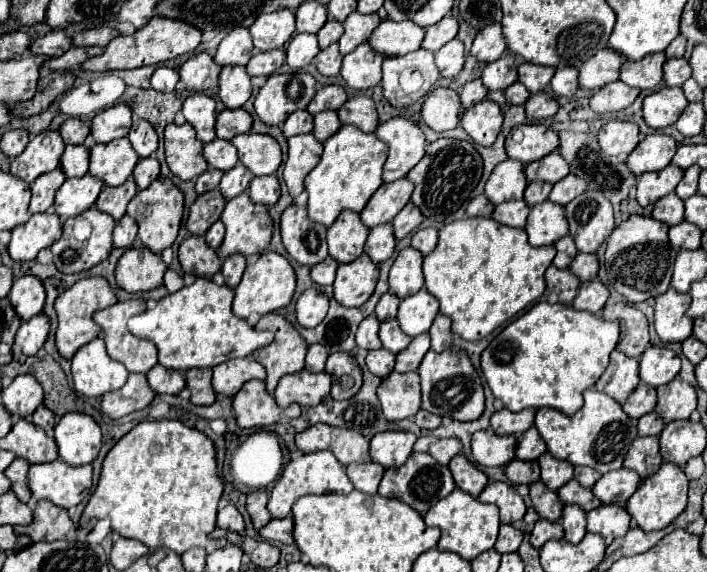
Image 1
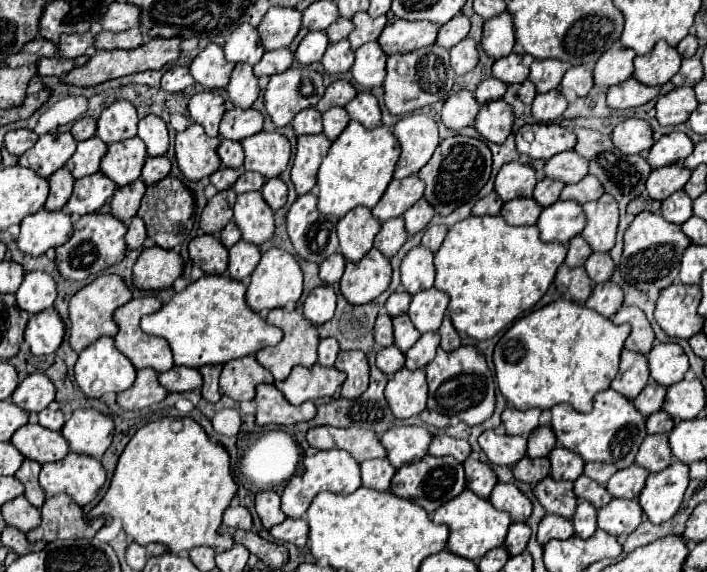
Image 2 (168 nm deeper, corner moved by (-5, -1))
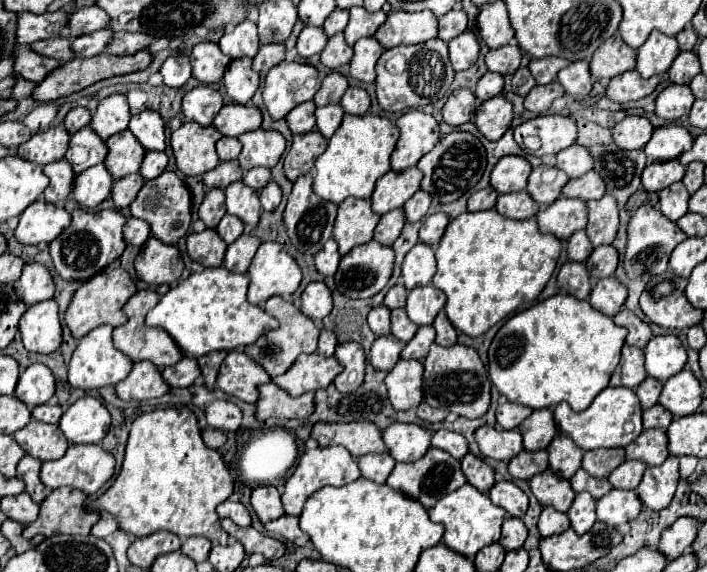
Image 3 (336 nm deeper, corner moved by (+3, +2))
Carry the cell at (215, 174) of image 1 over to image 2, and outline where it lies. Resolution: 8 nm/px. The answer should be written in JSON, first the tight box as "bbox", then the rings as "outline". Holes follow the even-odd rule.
{"bbox":[211,167,241,191],"outline":[[[221,167],[221,169],[217,169],[217,171],[211,175],[211,183],[215,185],[217,191],[223,191],[223,189],[229,189],[229,187],[237,181],[239,175],[241,175],[241,173],[239,173],[237,169]]]}

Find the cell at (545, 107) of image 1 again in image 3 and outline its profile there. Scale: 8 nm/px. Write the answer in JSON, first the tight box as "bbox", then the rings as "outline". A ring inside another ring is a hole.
{"bbox":[525,80,565,114],"outline":[[[555,80],[545,86],[535,86],[527,96],[525,96],[525,108],[533,114],[545,114],[555,98],[565,94],[563,86]]]}

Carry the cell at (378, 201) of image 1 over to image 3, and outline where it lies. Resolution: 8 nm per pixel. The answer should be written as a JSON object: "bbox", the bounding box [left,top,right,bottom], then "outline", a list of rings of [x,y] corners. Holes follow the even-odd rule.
{"bbox":[371,166,423,214],"outline":[[[417,166],[407,168],[403,172],[387,172],[375,184],[375,192],[371,196],[375,214],[387,214],[395,208],[401,208],[417,190],[423,180],[423,174]]]}

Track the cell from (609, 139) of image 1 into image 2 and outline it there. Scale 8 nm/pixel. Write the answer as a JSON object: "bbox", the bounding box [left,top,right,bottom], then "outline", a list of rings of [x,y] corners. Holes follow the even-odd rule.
{"bbox":[611,119,653,155],"outline":[[[625,119],[613,129],[611,139],[619,151],[635,155],[647,151],[653,145],[653,131],[643,119]]]}

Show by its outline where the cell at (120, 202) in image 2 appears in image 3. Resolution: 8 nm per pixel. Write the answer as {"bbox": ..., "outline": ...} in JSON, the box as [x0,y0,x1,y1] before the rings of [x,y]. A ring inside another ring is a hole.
{"bbox":[111,172,145,210],"outline":[[[139,172],[115,180],[115,182],[113,182],[113,190],[111,190],[111,198],[113,198],[115,206],[117,206],[119,210],[121,210],[121,208],[127,208],[127,206],[135,200],[135,196],[137,196],[137,192],[141,190],[143,182],[145,182],[145,180],[143,180],[143,176],[141,176]]]}

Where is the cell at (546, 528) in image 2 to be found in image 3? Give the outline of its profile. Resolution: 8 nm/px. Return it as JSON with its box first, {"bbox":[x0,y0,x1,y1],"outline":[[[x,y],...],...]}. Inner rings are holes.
{"bbox":[539,508,569,536],"outline":[[[545,508],[539,516],[539,532],[541,536],[553,536],[559,532],[565,532],[569,528],[569,516],[565,512],[559,512],[555,508]]]}

